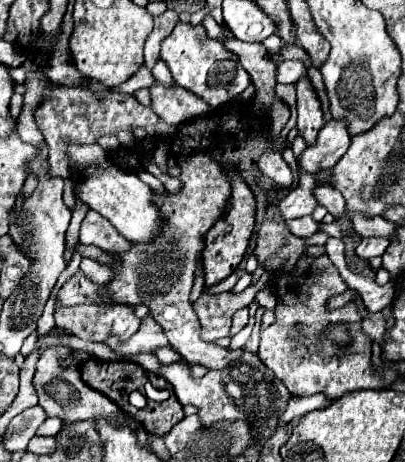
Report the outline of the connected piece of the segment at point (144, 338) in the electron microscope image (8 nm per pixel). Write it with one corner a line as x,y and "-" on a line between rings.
145,316
141,322
141,328
129,338
129,340
121,340
119,336
107,336
103,340
105,346
109,346
115,354
119,356
137,356
137,354
153,354
155,350
163,348
163,346
171,346
163,328
159,328
159,324
155,322
153,316

